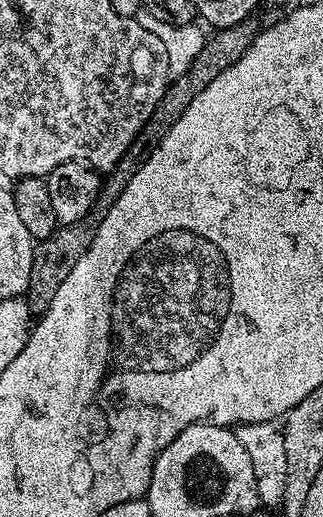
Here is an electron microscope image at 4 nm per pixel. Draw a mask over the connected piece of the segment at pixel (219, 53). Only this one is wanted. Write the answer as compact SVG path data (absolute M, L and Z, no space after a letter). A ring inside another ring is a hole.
M250 18L239 22L239 26L216 29L206 39L203 50L199 50L199 54L195 56L195 62L191 62L191 66L185 73L170 83L169 89L163 94L163 98L159 98L159 106L155 106L153 117L145 123L143 130L139 130L137 140L131 142L132 151L123 154L119 168L120 171L125 172L126 177L133 176L135 170L139 170L139 166L143 166L143 162L147 162L147 158L151 158L151 154L163 142L167 130L171 130L171 126L175 122L179 122L183 110L187 110L187 106L191 106L195 94L200 94L213 79L219 78L219 74L228 64L239 62L239 58L243 58L243 54L247 54L247 46L251 46L251 42L255 42L255 38L261 32L262 27L262 21L259 22L257 18Z

